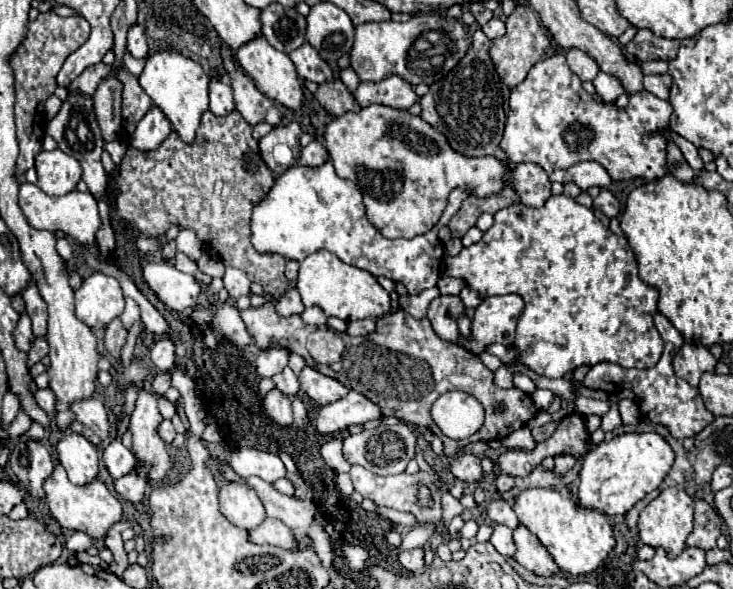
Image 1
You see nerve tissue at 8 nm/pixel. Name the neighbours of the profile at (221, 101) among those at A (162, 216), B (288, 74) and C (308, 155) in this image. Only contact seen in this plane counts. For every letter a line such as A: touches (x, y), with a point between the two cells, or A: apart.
A: touches (220, 115)
B: apart
C: apart

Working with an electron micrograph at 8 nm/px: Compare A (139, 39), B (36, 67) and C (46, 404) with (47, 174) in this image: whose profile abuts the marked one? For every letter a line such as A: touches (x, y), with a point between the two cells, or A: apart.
A: apart
B: touches (35, 157)
C: apart

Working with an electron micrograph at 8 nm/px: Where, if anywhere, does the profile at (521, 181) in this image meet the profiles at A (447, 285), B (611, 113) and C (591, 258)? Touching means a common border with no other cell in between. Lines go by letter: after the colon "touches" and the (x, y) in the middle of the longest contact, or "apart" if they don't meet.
A: apart
B: touches (533, 163)
C: touches (533, 207)

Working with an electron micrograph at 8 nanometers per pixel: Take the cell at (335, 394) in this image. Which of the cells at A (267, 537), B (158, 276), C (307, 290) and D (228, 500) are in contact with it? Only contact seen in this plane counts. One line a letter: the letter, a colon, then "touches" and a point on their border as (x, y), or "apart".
A: apart
B: apart
C: apart
D: apart

